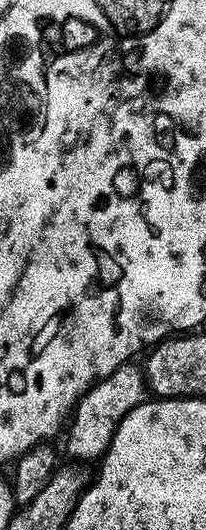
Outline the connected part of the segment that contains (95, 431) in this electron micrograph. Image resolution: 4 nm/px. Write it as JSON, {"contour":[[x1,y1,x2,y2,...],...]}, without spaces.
{"contour":[[134,363,121,365,112,371,112,375,95,383,78,401,68,422,68,432,65,434,67,455,78,461,97,462,112,443,116,427,120,427,124,415,128,415,128,411,142,404,147,397,146,374,139,366,137,369]]}

